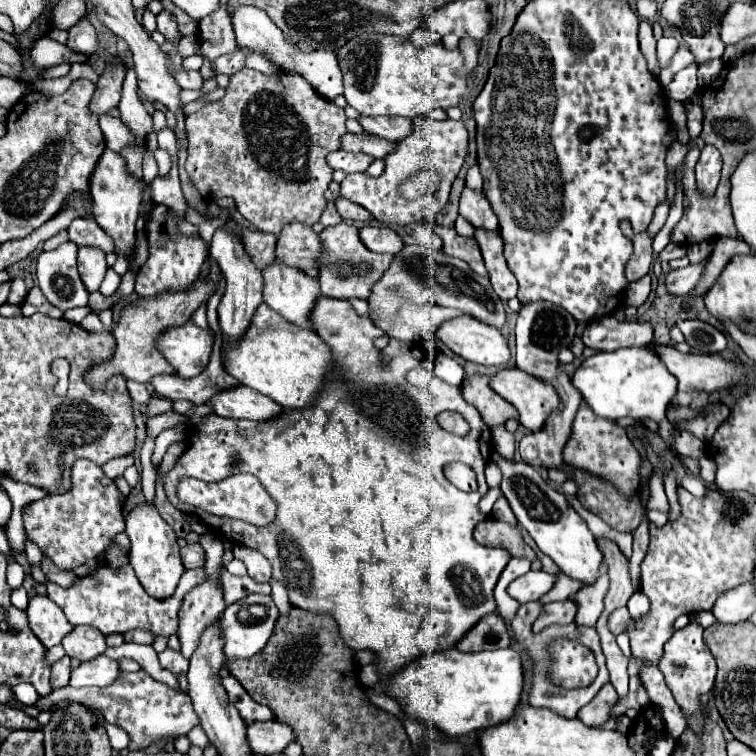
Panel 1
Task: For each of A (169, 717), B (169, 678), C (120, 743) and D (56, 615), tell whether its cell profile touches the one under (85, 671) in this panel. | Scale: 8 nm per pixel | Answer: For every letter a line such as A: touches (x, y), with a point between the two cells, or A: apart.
A: touches (94, 685)
B: touches (110, 657)
C: apart
D: apart

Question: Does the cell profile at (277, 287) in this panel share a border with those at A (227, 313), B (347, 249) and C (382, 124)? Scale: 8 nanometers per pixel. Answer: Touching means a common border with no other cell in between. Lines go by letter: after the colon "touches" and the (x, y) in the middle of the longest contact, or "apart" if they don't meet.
A: touches (263, 286)
B: touches (318, 285)
C: apart

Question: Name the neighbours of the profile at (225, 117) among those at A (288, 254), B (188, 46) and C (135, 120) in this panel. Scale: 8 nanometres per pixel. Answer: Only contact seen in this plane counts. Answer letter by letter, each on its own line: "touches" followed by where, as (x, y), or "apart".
A: touches (293, 222)
B: apart
C: apart

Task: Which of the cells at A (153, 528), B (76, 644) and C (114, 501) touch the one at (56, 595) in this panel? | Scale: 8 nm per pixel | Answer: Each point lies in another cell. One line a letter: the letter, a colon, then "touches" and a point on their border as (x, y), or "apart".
A: touches (142, 584)
B: touches (92, 626)
C: touches (105, 550)

